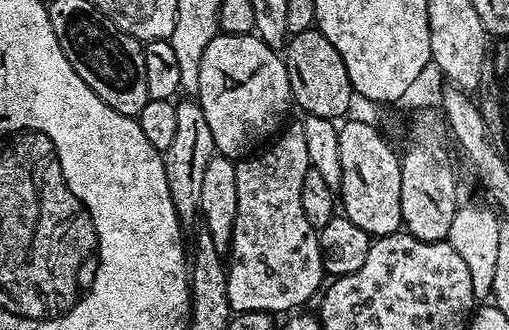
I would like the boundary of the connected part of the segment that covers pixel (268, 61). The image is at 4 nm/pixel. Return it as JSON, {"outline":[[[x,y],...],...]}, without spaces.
{"outline":[[[229,32],[217,34],[210,42],[210,46],[206,46],[206,54],[202,54],[202,66],[198,70],[198,99],[202,110],[206,114],[206,123],[210,126],[210,134],[214,138],[217,153],[221,156],[231,156],[233,158],[244,158],[255,153],[285,123],[284,115],[287,114],[288,107],[291,109],[294,104],[292,91],[290,90],[290,78],[286,74],[286,66],[281,53],[277,49],[266,46],[266,42],[262,42],[260,37],[255,34],[243,36],[242,34],[230,34]]]}

